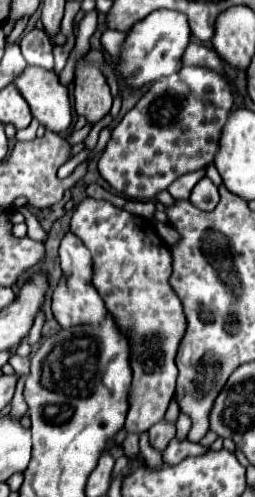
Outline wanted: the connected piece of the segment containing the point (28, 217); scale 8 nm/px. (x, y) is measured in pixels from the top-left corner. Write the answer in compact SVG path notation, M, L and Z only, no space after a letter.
M26 206L20 207L18 211L20 211L25 217L25 223L28 226L27 236L29 236L30 238L36 241L45 243L48 234L41 227L37 218L28 210Z

